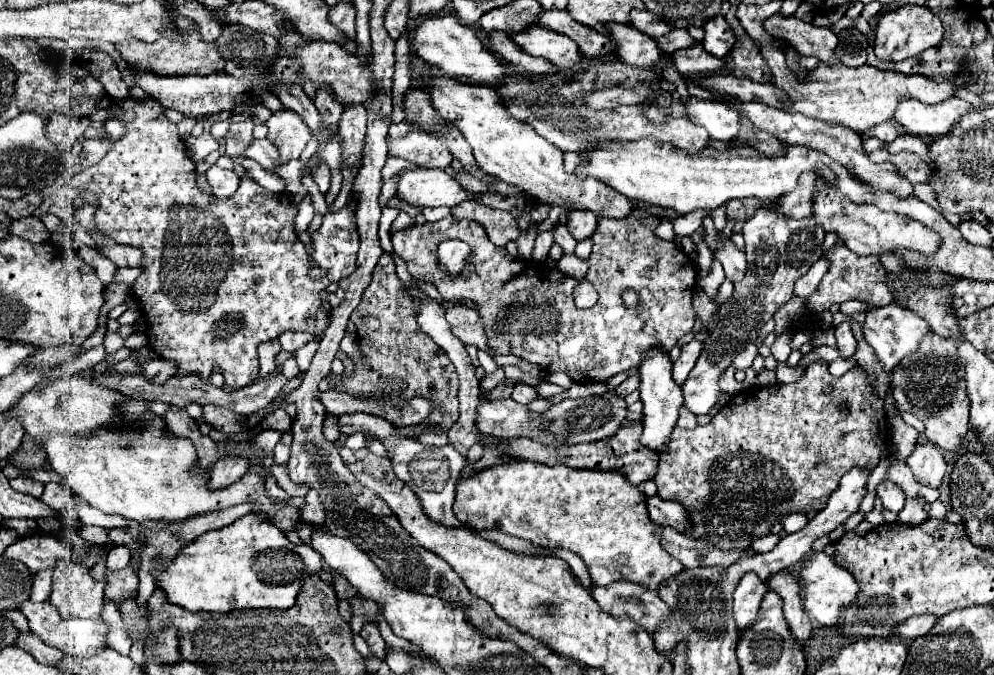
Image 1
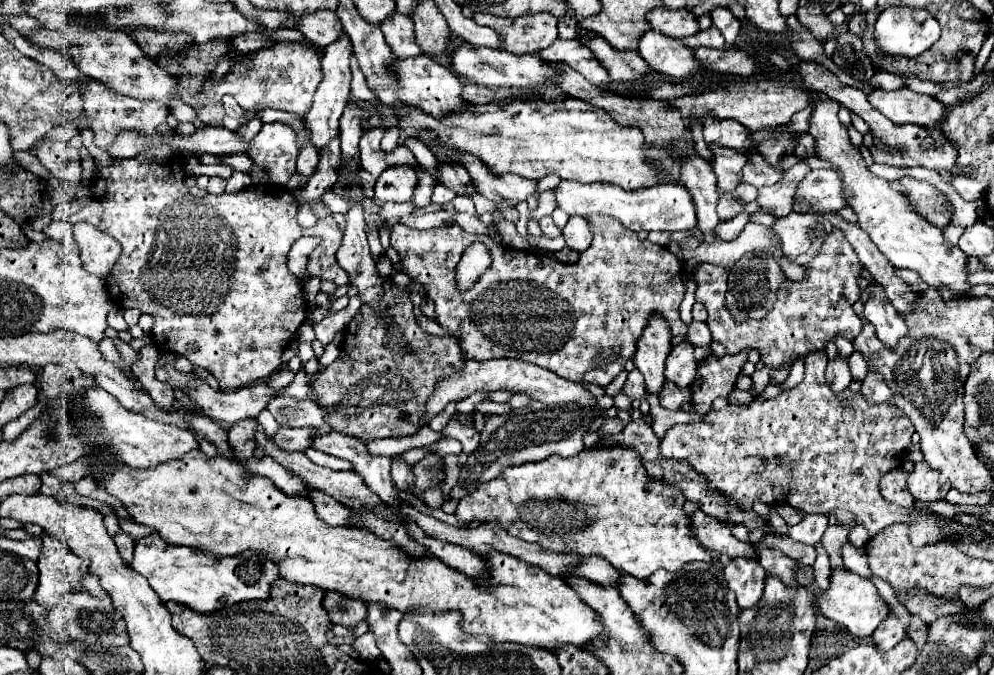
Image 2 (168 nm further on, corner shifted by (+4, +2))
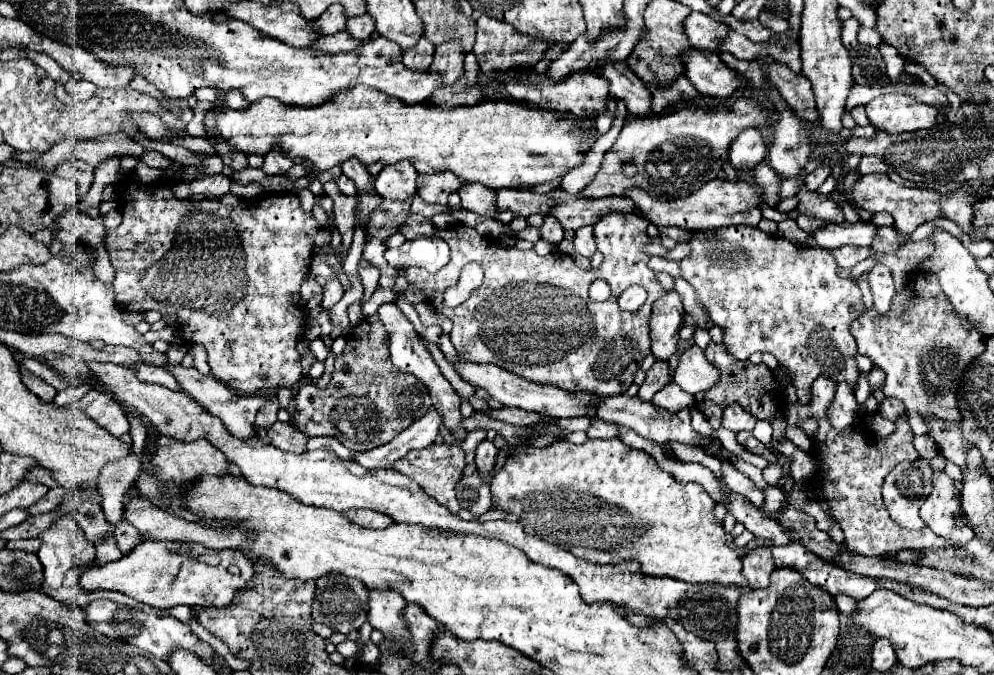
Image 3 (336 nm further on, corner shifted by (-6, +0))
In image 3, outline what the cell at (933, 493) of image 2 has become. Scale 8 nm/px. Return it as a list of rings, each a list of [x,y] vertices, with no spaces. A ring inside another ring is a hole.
[[[934,471],[932,493],[920,507],[920,517],[932,531],[956,543],[956,547],[964,547],[974,537],[972,527],[968,527],[968,521],[964,519],[954,481],[944,471]],[[958,517],[962,517],[964,521]],[[962,523],[964,529],[960,529]]]

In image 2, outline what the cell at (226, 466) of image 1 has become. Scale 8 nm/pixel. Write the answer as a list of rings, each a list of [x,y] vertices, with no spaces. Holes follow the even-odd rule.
[[[242,419],[230,427],[230,431],[228,431],[230,443],[232,443],[234,455],[238,455],[238,459],[242,459],[242,461],[250,459],[250,455],[256,447],[256,443],[254,443],[256,429],[258,429],[256,419]]]

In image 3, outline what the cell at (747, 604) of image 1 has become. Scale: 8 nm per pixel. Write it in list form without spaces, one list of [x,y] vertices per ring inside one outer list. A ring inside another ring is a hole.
[[[758,547],[758,549],[750,551],[750,553],[742,559],[742,563],[744,563],[742,573],[746,575],[750,589],[756,591],[756,589],[768,587],[770,575],[772,575],[772,571],[776,569],[776,565],[774,565],[772,553],[770,553],[766,547]]]

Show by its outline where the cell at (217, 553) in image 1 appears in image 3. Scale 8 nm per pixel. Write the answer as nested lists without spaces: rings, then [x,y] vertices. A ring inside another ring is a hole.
[[[142,541],[132,553],[104,567],[90,567],[82,573],[80,583],[86,591],[110,589],[134,597],[154,609],[188,607],[228,607],[240,587],[254,579],[256,571],[240,551],[214,551],[198,543],[182,541]],[[182,549],[186,553],[182,553]]]

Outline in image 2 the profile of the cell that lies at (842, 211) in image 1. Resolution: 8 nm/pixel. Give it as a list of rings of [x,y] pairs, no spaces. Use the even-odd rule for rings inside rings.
[[[818,95],[818,99],[814,101],[814,111],[810,115],[808,133],[816,137],[818,157],[830,161],[838,169],[844,181],[844,189],[850,193],[852,199],[850,207],[858,215],[858,225],[862,225],[862,229],[870,235],[870,239],[878,245],[878,249],[894,267],[916,271],[930,287],[948,287],[954,293],[966,293],[970,289],[966,269],[968,255],[964,255],[956,245],[950,245],[944,239],[942,229],[916,213],[906,197],[894,191],[888,181],[870,173],[860,155],[860,149],[850,143],[846,127],[838,119],[838,109],[840,105],[834,99]]]

